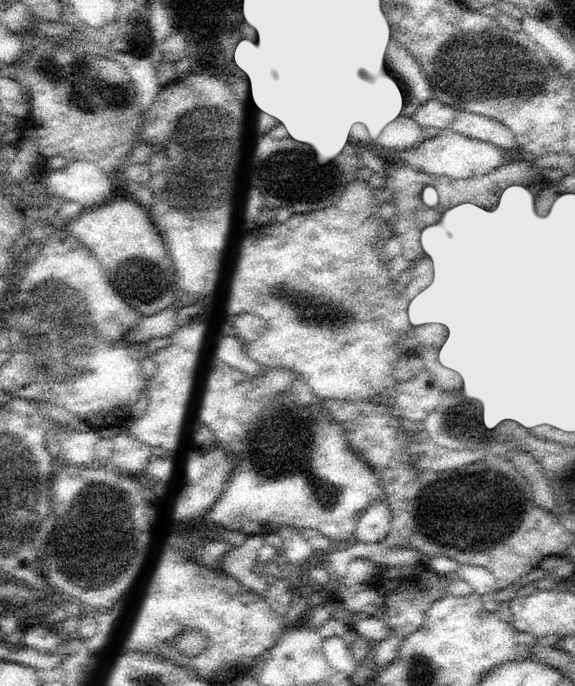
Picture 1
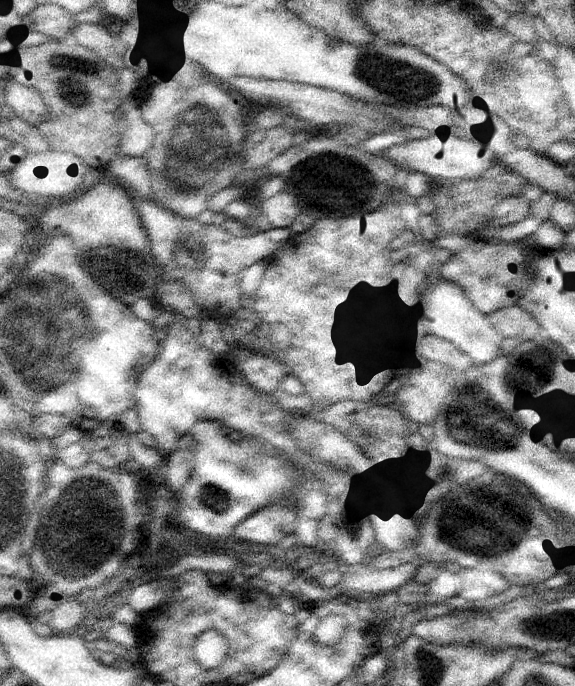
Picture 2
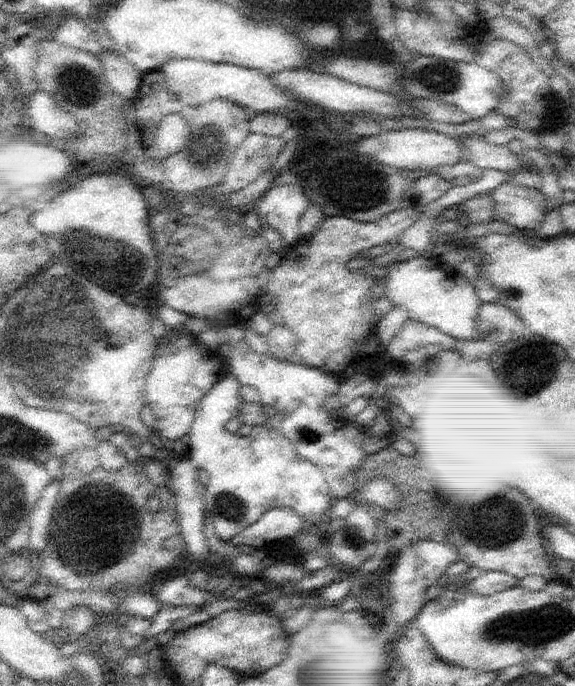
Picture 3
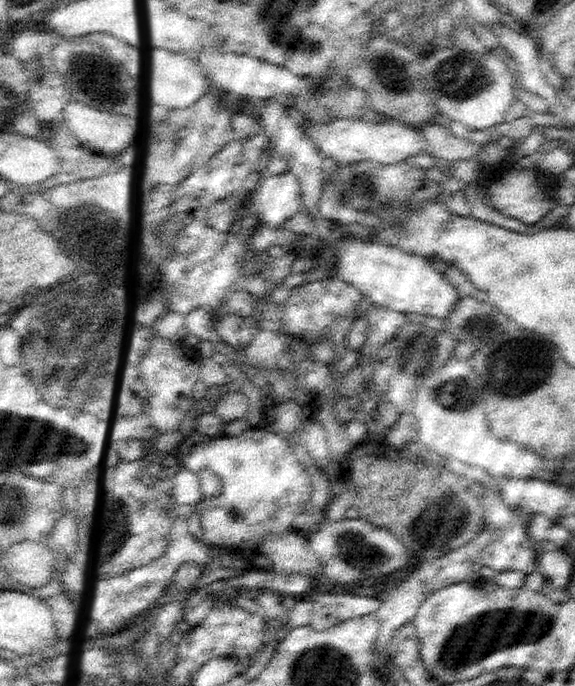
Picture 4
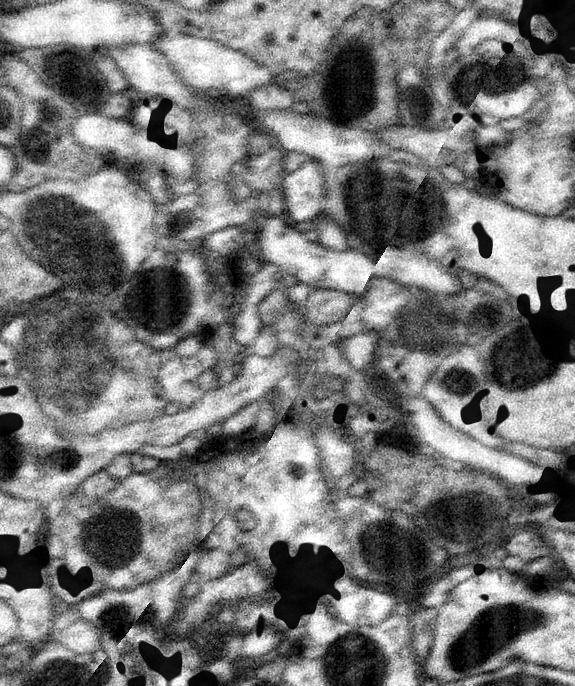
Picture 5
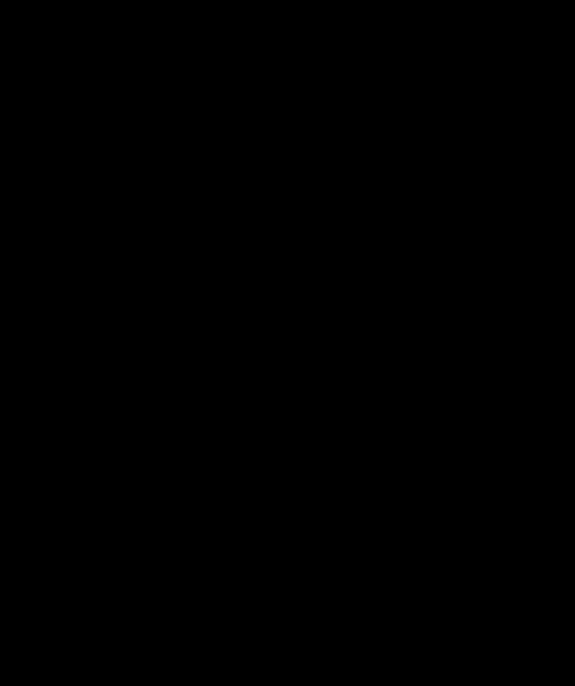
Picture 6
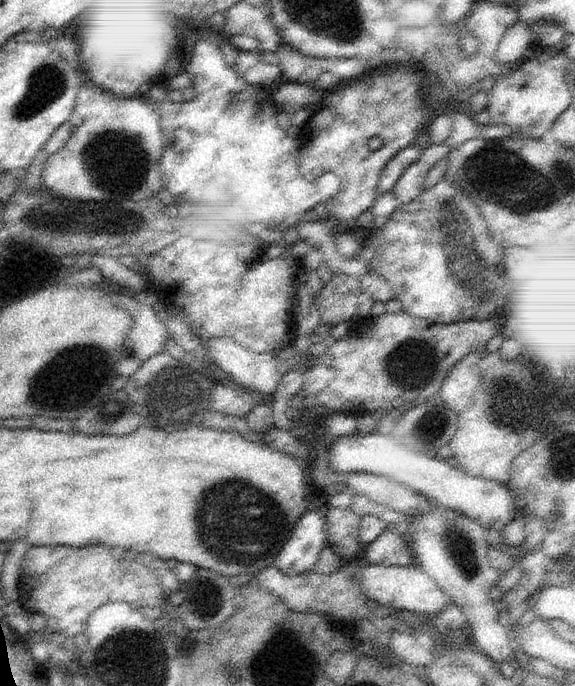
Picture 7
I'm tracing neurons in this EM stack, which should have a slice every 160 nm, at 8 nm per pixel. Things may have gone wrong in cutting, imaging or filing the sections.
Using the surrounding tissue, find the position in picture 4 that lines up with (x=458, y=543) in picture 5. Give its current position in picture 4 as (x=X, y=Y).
(x=442, y=551)

